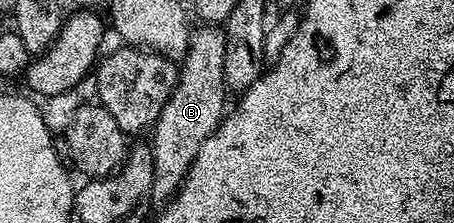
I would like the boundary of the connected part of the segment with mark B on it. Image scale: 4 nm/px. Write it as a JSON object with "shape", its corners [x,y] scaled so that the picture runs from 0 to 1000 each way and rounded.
{"shape":[[[432,117],[419,143],[412,229],[399,260],[390,381],[372,453],[363,453],[363,489],[355,489],[328,605],[328,655],[337,686],[335,915],[359,919],[385,888],[385,861],[403,825],[403,798],[416,776],[443,650],[491,547],[491,457],[504,439],[493,345],[496,148],[489,117]]]}

